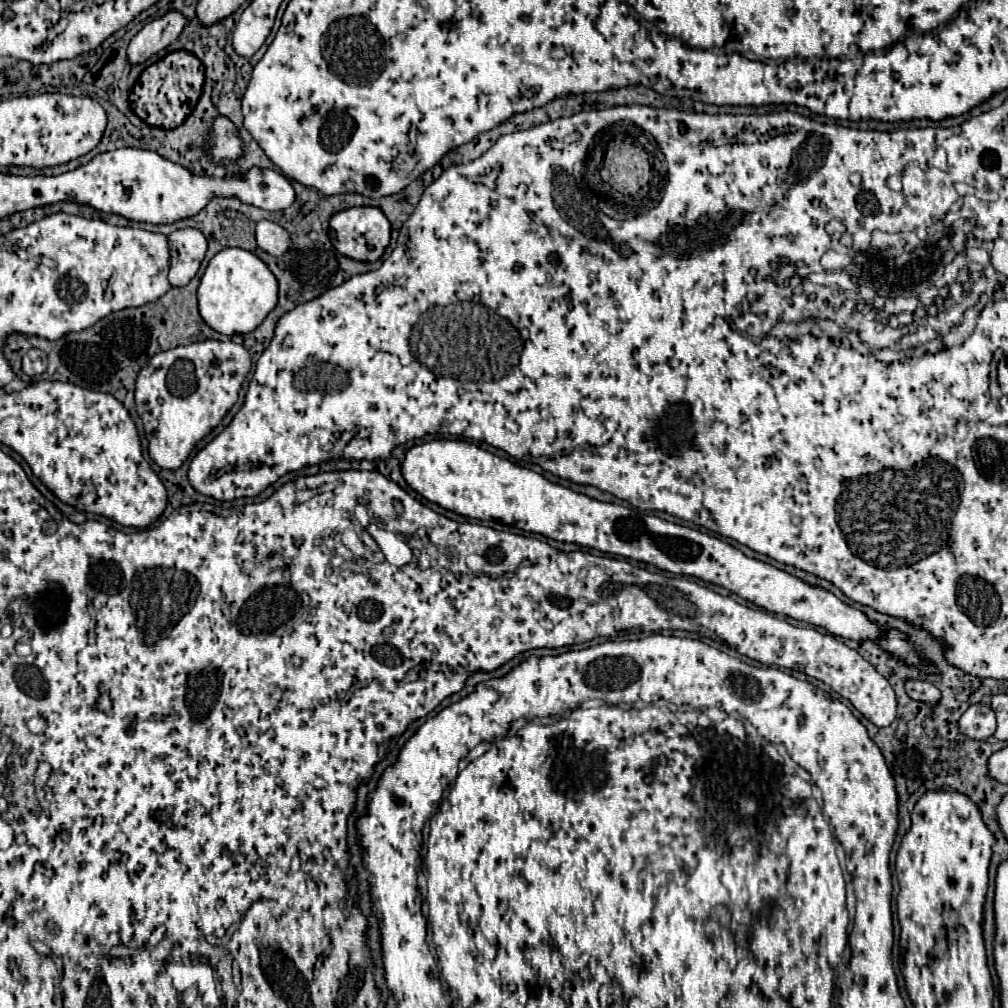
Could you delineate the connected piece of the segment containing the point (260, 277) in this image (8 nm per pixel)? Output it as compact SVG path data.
M244 249L216 253L198 285L198 311L208 327L222 335L252 333L278 303L278 281L262 259Z

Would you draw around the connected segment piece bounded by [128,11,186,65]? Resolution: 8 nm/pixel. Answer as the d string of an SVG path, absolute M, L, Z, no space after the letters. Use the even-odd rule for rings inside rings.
M168 11L164 17L144 25L142 31L138 31L128 45L128 63L140 65L154 53L166 49L170 43L176 41L184 25L186 19L178 11Z

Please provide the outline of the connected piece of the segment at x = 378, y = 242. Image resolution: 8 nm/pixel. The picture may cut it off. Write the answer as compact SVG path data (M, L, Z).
M352 207L330 219L330 241L346 257L356 261L376 261L390 243L390 223L378 207Z

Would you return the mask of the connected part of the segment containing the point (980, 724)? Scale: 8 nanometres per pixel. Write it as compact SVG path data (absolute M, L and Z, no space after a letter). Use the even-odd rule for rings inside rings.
M986 703L970 705L968 711L960 717L960 731L972 739L988 739L996 731L996 715Z

